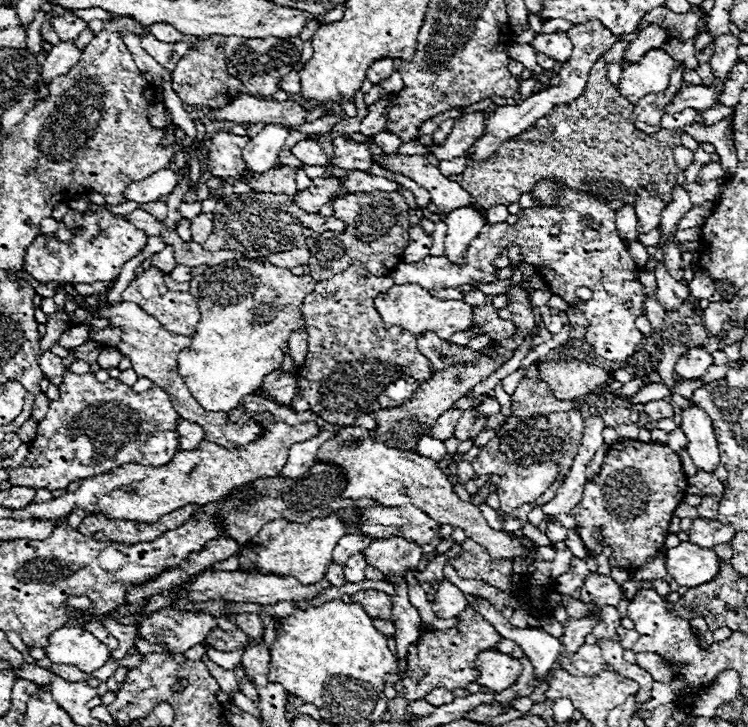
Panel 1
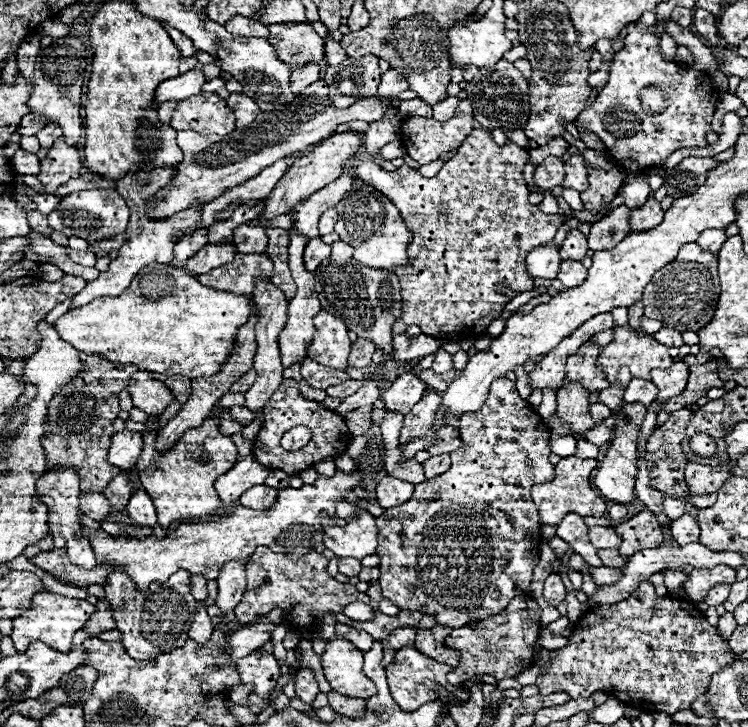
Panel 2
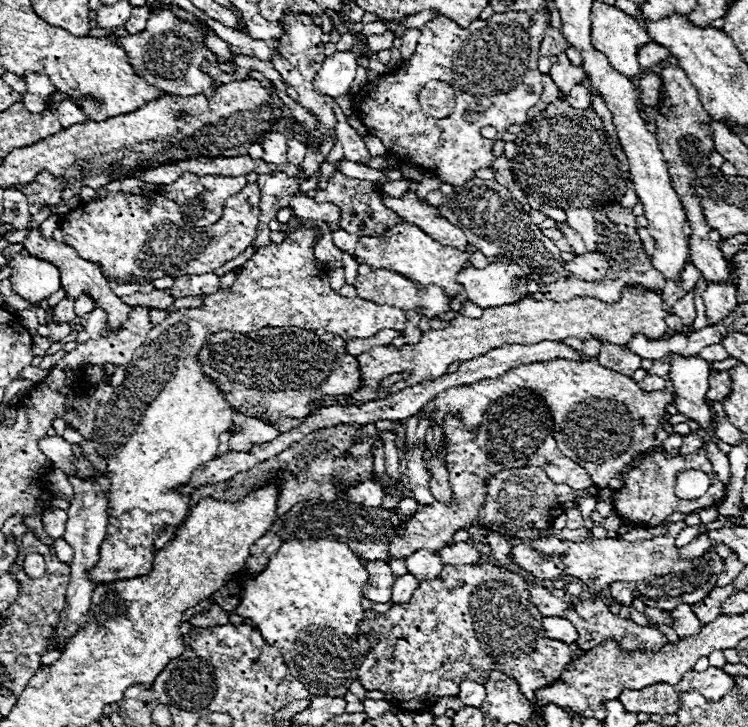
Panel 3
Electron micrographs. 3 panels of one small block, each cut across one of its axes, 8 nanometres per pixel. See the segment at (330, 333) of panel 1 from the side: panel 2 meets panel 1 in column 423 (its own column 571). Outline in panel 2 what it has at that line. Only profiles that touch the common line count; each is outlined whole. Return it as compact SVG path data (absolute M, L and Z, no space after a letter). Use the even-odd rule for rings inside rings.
M592 340L584 342L576 354L566 358L564 382L578 382L588 392L602 392L604 388L608 388L606 374L596 364L600 352L602 348L598 344L592 344Z

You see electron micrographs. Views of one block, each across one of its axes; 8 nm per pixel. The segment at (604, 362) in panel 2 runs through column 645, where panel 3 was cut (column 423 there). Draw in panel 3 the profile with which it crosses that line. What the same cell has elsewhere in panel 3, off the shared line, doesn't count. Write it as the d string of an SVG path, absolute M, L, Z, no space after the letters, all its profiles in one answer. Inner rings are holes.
M626 288L622 292L620 302L616 304L606 304L598 298L588 298L588 296L584 298L576 296L568 302L522 298L516 304L486 308L482 318L466 318L458 314L446 328L440 328L440 330L428 328L424 336L420 338L420 342L416 344L404 344L400 348L376 346L370 352L360 354L358 356L360 378L362 378L360 392L354 392L350 396L336 396L336 398L340 400L342 398L354 398L354 400L384 398L388 394L400 392L402 388L414 386L416 382L422 382L426 378L442 376L452 362L472 360L502 344L536 344L540 340L562 340L568 336L574 336L580 340L596 338L600 342L628 344L628 340L634 334L644 334L648 336L648 340L656 340L668 332L668 326L664 324L664 316L668 314L670 312L664 312L662 308L660 294L644 292L638 288ZM400 372L410 372L410 378L392 384L392 388L380 388L382 380Z

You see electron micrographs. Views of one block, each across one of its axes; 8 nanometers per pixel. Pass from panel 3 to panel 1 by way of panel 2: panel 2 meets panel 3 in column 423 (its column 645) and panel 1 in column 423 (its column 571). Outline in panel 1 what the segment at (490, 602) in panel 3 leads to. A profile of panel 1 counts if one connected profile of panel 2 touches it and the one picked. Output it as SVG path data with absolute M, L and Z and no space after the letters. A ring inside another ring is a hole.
M470 606L464 616L458 616L458 624L454 628L448 628L444 632L434 630L428 634L422 634L418 638L418 644L410 648L408 654L408 670L404 678L400 678L394 688L398 696L406 700L422 700L432 688L468 688L470 682L476 682L476 656L484 648L492 648L500 640L500 634L488 624L482 616L478 616Z

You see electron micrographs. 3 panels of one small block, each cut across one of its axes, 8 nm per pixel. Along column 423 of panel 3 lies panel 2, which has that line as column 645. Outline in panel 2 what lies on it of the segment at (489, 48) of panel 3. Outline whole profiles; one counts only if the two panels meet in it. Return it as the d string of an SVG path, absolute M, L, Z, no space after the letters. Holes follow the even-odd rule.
M638 22L628 24L628 36L624 38L624 48L614 54L608 84L598 92L592 106L586 106L576 118L576 126L596 134L614 160L628 172L658 166L680 148L704 148L718 102L710 76L694 68L682 68L676 62L666 62L658 44L660 40L652 34L652 28L644 28ZM648 86L658 86L666 92L668 106L664 112L648 114L642 110L640 92Z

